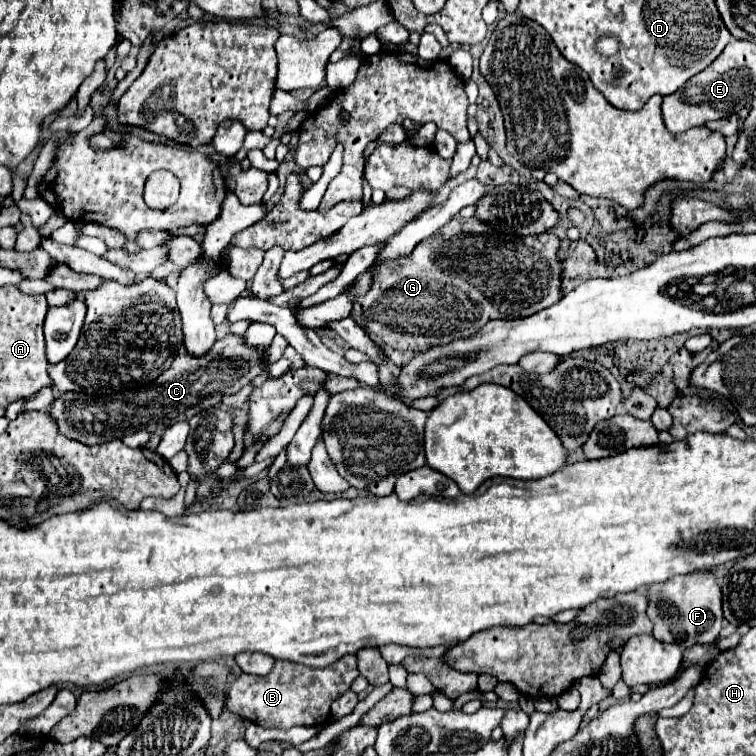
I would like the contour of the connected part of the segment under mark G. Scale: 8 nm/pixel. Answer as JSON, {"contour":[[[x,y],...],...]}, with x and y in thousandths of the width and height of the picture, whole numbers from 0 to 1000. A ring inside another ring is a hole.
{"contour":[[[601,288],[582,307],[556,320],[545,336],[513,347],[500,347],[487,389],[466,399],[463,418],[474,429],[481,429],[487,421],[487,444],[503,460],[521,460],[532,466],[545,463],[548,468],[556,468],[561,463],[569,463],[574,458],[574,450],[598,452],[603,447],[619,447],[648,423],[701,418],[714,407],[735,402],[746,392],[746,354],[738,341],[741,323],[743,317],[730,307],[693,315],[667,315],[667,310],[632,288]]]}

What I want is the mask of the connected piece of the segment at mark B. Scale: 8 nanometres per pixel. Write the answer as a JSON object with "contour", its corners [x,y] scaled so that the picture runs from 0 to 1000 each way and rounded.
{"contour":[[[458,865],[450,876],[429,886],[407,886],[389,876],[365,876],[352,894],[317,892],[302,915],[299,937],[349,963],[389,963],[389,960],[426,960],[437,952],[437,931],[463,913],[466,899],[474,894],[471,866]]]}

